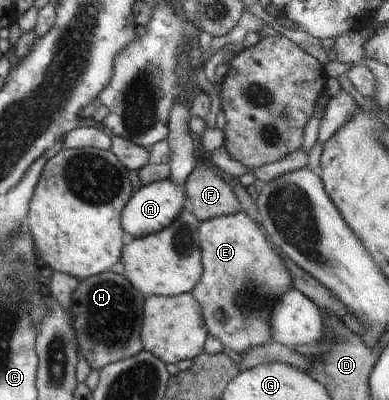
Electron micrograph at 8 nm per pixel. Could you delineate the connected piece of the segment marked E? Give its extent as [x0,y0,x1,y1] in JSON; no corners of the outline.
[190,210,293,355]

